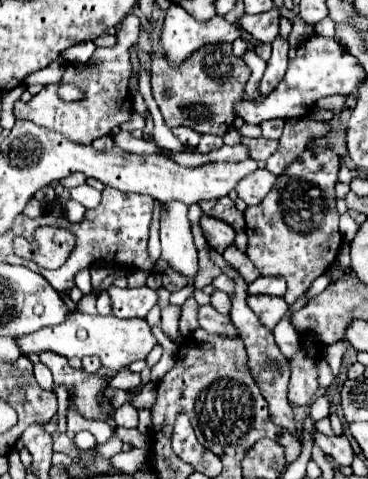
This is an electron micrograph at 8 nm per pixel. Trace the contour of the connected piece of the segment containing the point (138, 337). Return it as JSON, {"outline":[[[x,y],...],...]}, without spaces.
{"outline":[[[74,311],[66,317],[64,323],[54,327],[44,327],[36,333],[24,335],[22,339],[16,339],[16,345],[22,349],[22,353],[42,353],[42,351],[54,351],[64,357],[86,357],[94,355],[100,359],[100,363],[110,371],[122,371],[134,361],[142,361],[148,357],[152,347],[158,345],[156,337],[152,335],[146,319],[118,319],[114,315],[102,317],[102,315],[86,315],[80,311]]]}

